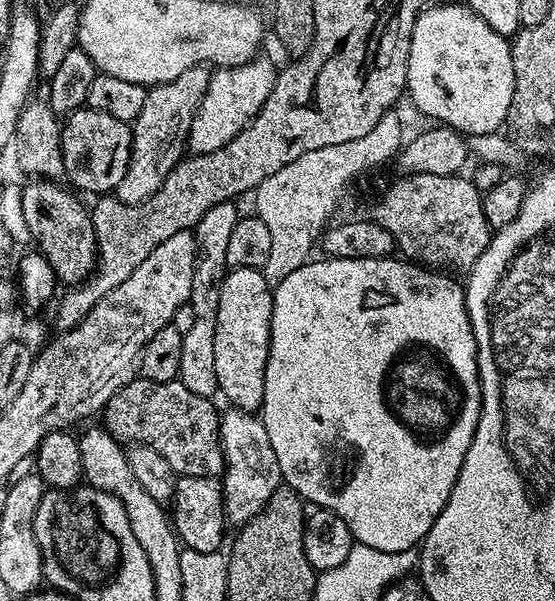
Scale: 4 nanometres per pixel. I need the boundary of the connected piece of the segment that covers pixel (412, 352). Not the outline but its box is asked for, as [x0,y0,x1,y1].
[259,257,481,551]

